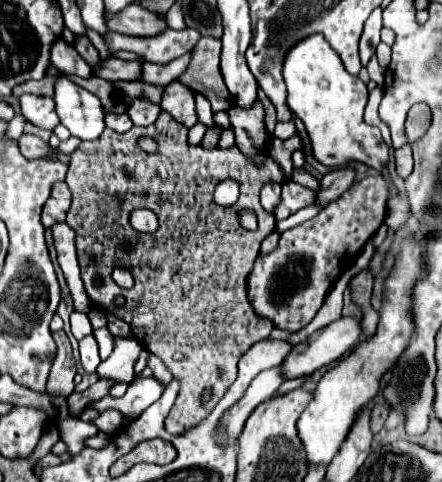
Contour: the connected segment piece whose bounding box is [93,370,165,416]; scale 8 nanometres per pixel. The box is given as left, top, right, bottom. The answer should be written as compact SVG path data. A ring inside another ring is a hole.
M135 370L135 378L129 384L127 392L123 398L111 398L107 396L101 402L93 402L93 406L97 406L97 410L105 410L105 408L117 408L123 412L123 416L139 416L143 410L147 410L155 400L161 398L165 390L165 384L155 380L155 378L143 378L139 374L139 370Z

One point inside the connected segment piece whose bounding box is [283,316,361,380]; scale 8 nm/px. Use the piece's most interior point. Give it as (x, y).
(326, 345)

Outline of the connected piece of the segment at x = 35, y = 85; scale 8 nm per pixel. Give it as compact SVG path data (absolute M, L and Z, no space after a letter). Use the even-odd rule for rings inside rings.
M45 76L43 80L27 80L25 84L19 84L13 90L13 94L17 98L21 94L37 94L37 96L49 96L49 98L53 98L53 86L55 86L53 76Z

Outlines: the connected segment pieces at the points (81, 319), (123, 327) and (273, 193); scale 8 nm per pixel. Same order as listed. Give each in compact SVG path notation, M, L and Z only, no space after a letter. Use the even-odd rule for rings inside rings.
M73 312L73 314L71 314L71 334L73 334L77 340L81 340L81 338L89 336L91 332L93 332L93 328L91 328L91 322L89 322L87 314L83 314L83 312Z
M116 318L114 322L108 323L108 329L114 336L121 338L133 337L129 324L118 318Z
M265 182L263 188L261 188L261 206L267 210L267 212L273 212L273 204L277 204L281 196L281 184L279 182Z

